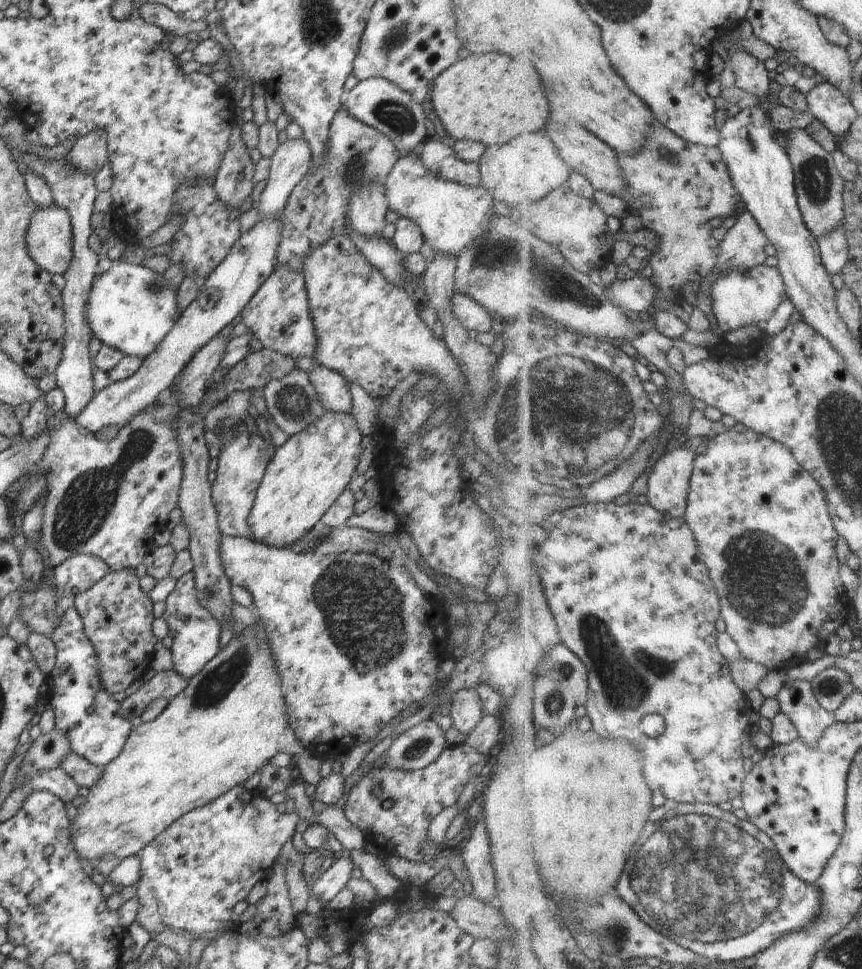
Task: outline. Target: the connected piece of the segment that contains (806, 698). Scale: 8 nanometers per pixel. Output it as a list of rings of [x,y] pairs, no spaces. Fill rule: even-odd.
[[[797,680],[788,683],[778,696],[782,713],[790,715],[801,738],[816,746],[822,735],[838,722],[835,713],[820,704],[813,689],[813,681]]]

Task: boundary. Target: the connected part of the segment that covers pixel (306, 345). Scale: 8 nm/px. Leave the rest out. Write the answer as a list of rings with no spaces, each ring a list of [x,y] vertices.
[[[278,265],[240,313],[240,322],[260,340],[264,349],[297,359],[313,356],[317,347],[309,311],[306,283],[300,271]]]

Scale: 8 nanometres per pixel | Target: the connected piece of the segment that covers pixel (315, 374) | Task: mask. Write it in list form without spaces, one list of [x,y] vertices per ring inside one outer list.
[[[314,365],[307,373],[318,402],[326,411],[351,414],[353,398],[347,380],[322,365]]]

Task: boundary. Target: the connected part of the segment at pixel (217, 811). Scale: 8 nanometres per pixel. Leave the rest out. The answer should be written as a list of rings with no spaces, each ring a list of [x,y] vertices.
[[[243,785],[235,786],[230,790],[226,791],[226,794],[219,796],[216,800],[211,803],[205,804],[204,806],[198,807],[197,809],[191,810],[175,820],[166,830],[163,830],[150,844],[147,844],[140,852],[140,880],[138,881],[137,896],[138,896],[138,910],[135,916],[136,922],[146,932],[157,933],[162,932],[165,928],[173,928],[174,930],[181,930],[182,932],[189,932],[193,936],[193,940],[201,938],[202,933],[218,932],[220,928],[224,928],[225,922],[235,920],[236,918],[232,915],[232,908],[245,900],[254,884],[262,882],[262,880],[268,880],[272,874],[274,862],[277,860],[282,846],[292,839],[295,833],[296,823],[298,822],[298,809],[295,808],[292,812],[278,813],[274,803],[267,799],[260,791],[256,788],[251,791],[245,790]]]

